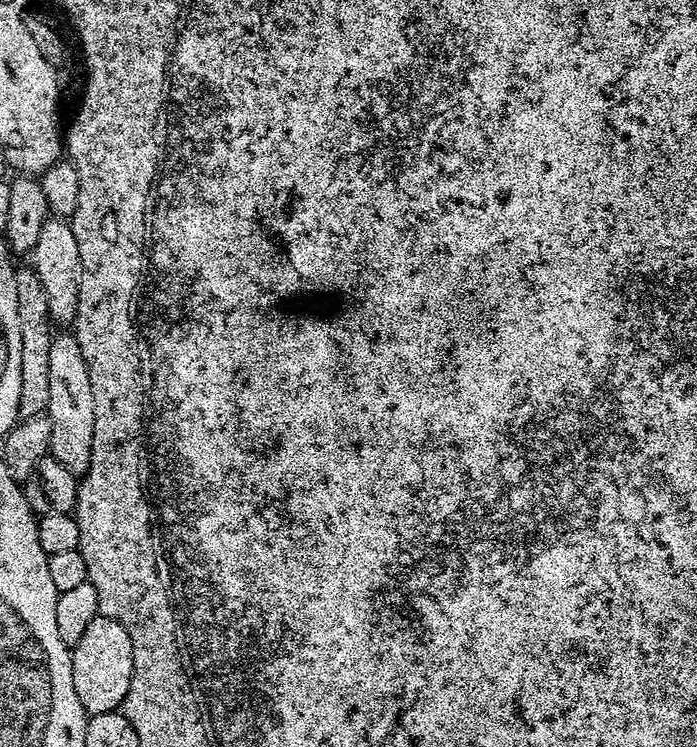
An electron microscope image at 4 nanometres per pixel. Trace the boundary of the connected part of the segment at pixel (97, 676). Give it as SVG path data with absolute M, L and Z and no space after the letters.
M96 615L86 626L82 638L71 649L74 690L78 690L78 702L85 712L97 716L103 712L115 712L121 707L130 690L132 677L132 643L130 634L118 621L108 616Z

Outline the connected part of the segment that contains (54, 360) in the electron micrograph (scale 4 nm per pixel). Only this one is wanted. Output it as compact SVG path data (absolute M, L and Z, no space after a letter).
M64 330L53 335L50 346L50 394L46 415L50 426L48 452L73 474L84 474L92 453L94 438L94 394L90 390L90 374L82 358L75 335Z

